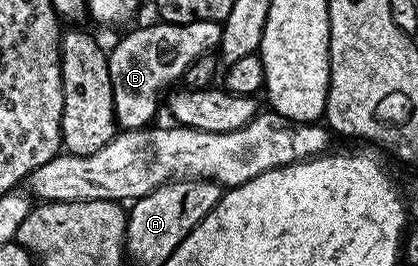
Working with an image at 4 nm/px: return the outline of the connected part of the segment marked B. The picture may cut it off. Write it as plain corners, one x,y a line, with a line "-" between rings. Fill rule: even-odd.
218,21
184,25
154,24
125,34
107,53
109,79
113,83
115,120
120,130
150,126
154,122
151,120
155,112
164,104
165,94
172,88
170,85
178,82
199,57
218,50
223,34
222,24

